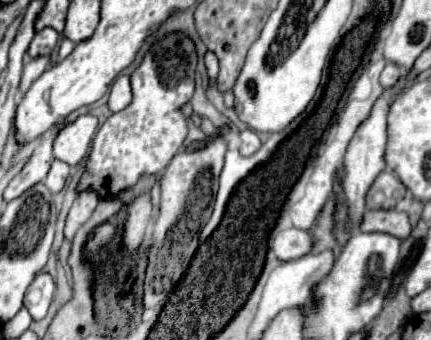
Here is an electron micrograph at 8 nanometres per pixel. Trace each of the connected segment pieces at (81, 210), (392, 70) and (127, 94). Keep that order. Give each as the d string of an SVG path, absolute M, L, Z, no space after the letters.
M80 192L80 196L76 196L74 206L72 206L68 220L66 220L66 228L64 228L64 234L68 240L72 240L76 230L92 216L98 202L100 202L100 198L96 192Z
M386 64L384 66L384 70L382 70L382 76L380 76L380 84L384 86L384 88L388 88L388 86L392 86L398 78L402 76L402 68L398 68L398 64Z
M118 76L108 98L108 108L112 112L120 112L132 102L132 92L130 92L130 78L128 76Z

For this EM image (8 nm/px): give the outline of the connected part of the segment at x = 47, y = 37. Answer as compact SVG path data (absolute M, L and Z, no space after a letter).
M44 28L42 32L38 32L28 48L28 56L30 58L38 58L38 56L48 56L54 46L58 44L58 32L54 28Z

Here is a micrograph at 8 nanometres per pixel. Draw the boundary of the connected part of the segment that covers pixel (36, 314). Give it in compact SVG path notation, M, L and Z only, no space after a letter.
M38 274L38 278L30 284L30 288L26 290L24 296L24 306L28 308L30 316L34 320L42 320L48 312L48 306L54 298L54 282L50 278L50 274Z

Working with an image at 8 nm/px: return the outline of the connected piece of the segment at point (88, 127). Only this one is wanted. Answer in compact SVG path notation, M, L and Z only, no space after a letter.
M90 114L78 116L74 122L68 122L54 140L54 158L76 166L86 156L96 130L98 118Z

